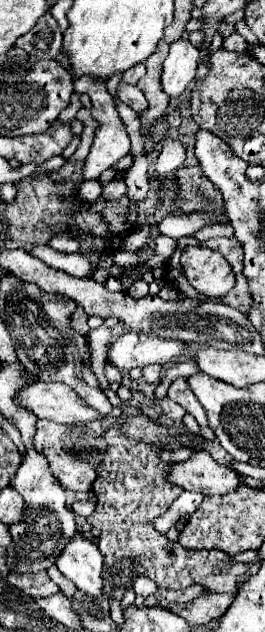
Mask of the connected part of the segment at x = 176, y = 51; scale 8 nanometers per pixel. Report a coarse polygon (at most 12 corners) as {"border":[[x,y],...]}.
{"border":[[188,40],[170,44],[162,90],[176,98],[194,80],[198,50]]}

